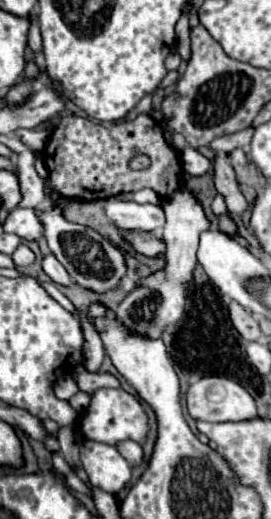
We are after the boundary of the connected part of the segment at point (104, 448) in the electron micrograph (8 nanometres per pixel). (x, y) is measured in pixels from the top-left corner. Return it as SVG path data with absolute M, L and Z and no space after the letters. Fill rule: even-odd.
M84 440L80 446L82 466L94 486L118 494L130 480L130 464L118 454L116 446Z

